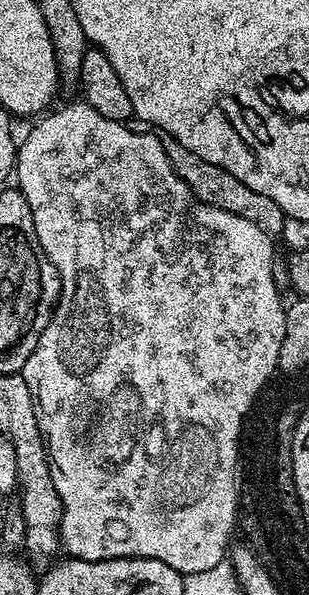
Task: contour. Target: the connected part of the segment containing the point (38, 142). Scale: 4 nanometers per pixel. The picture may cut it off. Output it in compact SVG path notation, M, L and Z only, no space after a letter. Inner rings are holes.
M85 102L77 103L66 104L63 108L55 107L53 110L47 111L37 121L39 124L23 140L21 137L18 144L18 162L16 165L16 187L18 191L24 194L24 198L28 202L28 210L32 210L32 222L36 226L36 238L40 242L42 252L48 254L52 266L56 266L58 277L62 283L62 289L58 295L58 303L54 305L54 310L50 314L50 321L44 326L44 334L40 334L40 342L36 346L36 350L32 350L28 362L22 367L20 373L24 378L24 382L28 382L28 390L34 399L36 422L40 428L42 442L46 447L46 459L50 464L52 486L58 495L58 501L62 504L62 515L58 518L60 544L65 551L66 548L70 551L67 553L75 560L152 558L172 566L172 569L181 572L183 577L200 574L200 570L212 570L212 566L223 563L227 559L228 549L231 547L230 535L233 534L234 530L236 532L236 521L240 516L238 439L241 441L244 436L242 419L249 412L251 415L256 401L263 395L261 393L262 387L269 382L270 375L276 372L280 356L280 342L284 342L284 322L286 321L287 305L284 303L284 300L282 304L282 296L278 293L281 292L280 286L274 281L276 265L274 265L272 237L269 232L265 232L260 226L256 226L256 222L248 222L248 218L240 218L240 214L228 214L228 210L220 210L216 206L208 206L202 200L197 200L192 194L192 190L184 182L184 178L180 178L180 174L176 174L176 170L172 166L164 146L160 146L160 138L153 131L139 130L133 132L128 130L125 122L109 120L104 118L104 114L96 114L96 110L92 110L92 106L88 106Z

